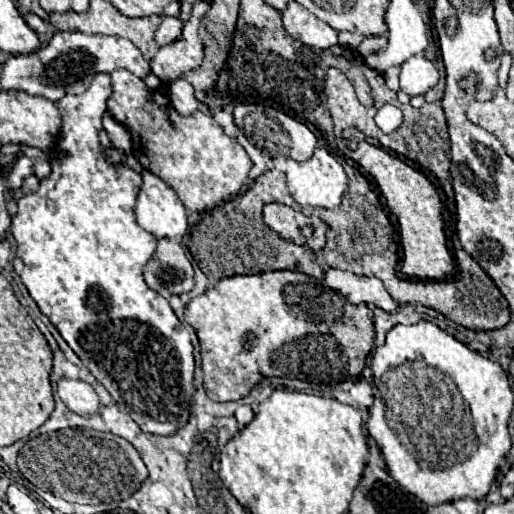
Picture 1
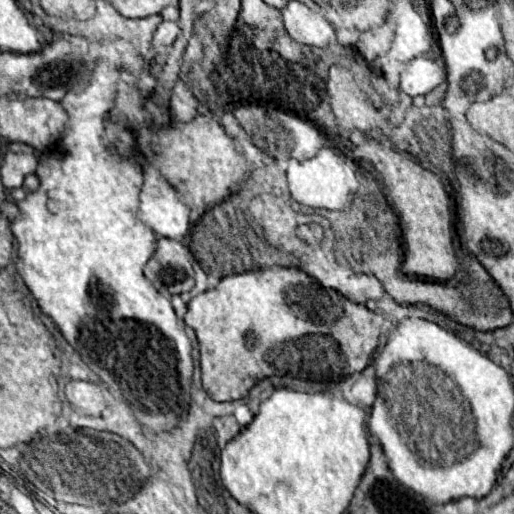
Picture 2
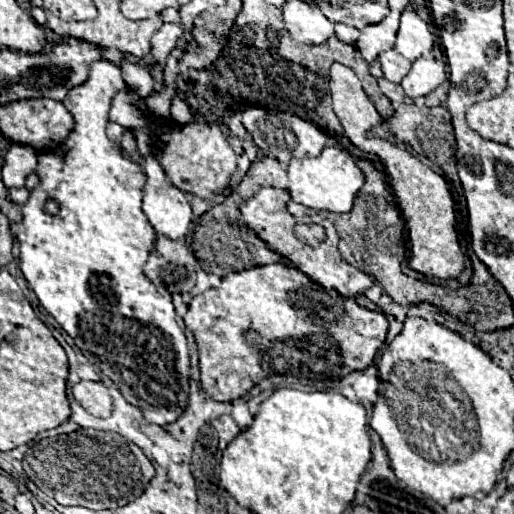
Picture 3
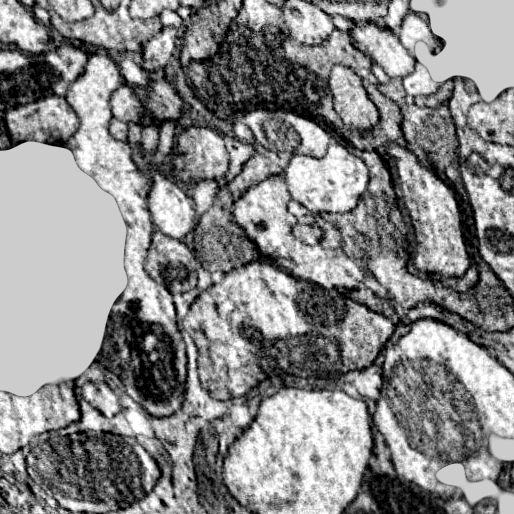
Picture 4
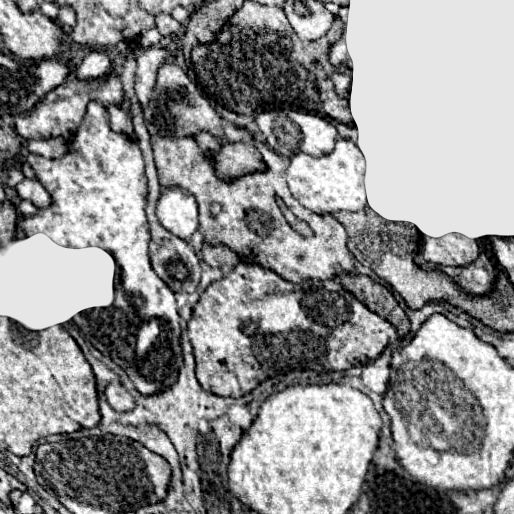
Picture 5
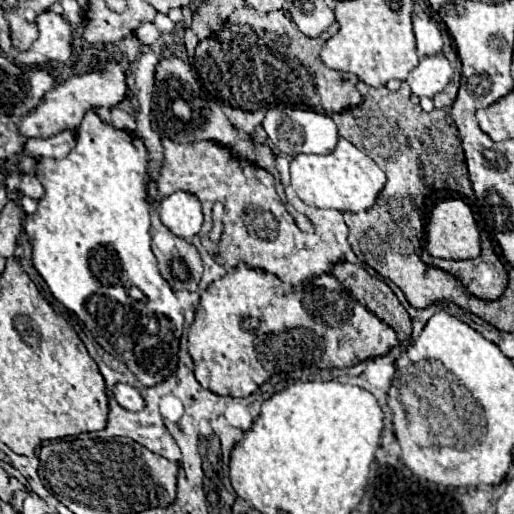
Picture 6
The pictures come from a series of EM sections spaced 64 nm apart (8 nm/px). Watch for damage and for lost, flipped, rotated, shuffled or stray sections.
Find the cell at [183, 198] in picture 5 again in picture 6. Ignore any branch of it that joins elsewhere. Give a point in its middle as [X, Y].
[182, 212]

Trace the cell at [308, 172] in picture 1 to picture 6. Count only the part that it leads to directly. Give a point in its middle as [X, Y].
[346, 180]

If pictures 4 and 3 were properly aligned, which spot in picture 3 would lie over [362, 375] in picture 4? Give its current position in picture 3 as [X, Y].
[362, 375]

